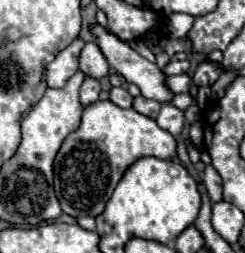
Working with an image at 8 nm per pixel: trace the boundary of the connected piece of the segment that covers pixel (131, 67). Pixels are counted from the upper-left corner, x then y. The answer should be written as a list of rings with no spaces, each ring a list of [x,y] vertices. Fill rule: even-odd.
[[[90,24],[90,32],[96,36],[96,44],[106,56],[110,68],[124,76],[128,82],[136,84],[142,90],[142,96],[158,102],[172,100],[174,94],[168,94],[168,90],[164,90],[164,74],[156,64],[142,58],[130,48],[128,42],[120,40],[100,24]]]

